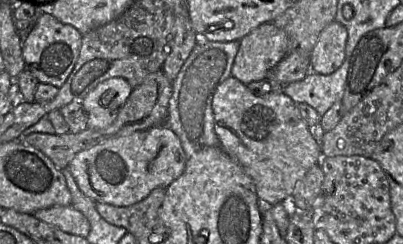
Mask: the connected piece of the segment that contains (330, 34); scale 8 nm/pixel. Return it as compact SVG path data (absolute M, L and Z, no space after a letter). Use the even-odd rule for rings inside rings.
M331 21L320 33L310 55L310 69L327 75L344 62L348 32L339 22Z

